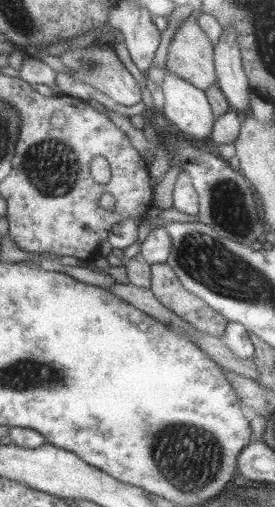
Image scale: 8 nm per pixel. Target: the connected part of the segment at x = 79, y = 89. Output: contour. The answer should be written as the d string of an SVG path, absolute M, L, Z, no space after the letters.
M64 73L57 74L55 86L57 86L58 90L65 96L83 98L84 100L93 97L93 99L96 99L106 109L111 109L120 116L127 116L129 118L132 115L143 115L148 112L142 101L135 105L125 107L125 105L117 103L114 99L111 99L111 97L107 97L107 95L101 93L101 91L96 90L85 83L78 82Z

